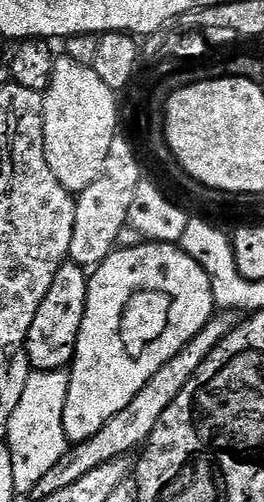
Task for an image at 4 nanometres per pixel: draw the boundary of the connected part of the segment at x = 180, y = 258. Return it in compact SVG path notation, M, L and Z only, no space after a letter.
M139 241L136 247L123 247L111 252L90 272L87 281L85 317L75 346L75 358L69 368L63 428L72 444L84 443L105 424L170 361L182 347L216 314L211 276L193 257L174 243Z

